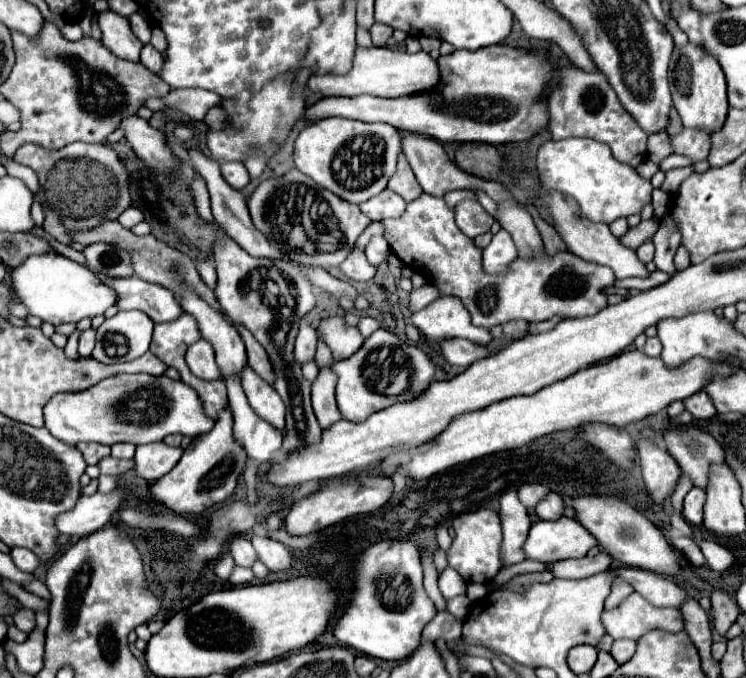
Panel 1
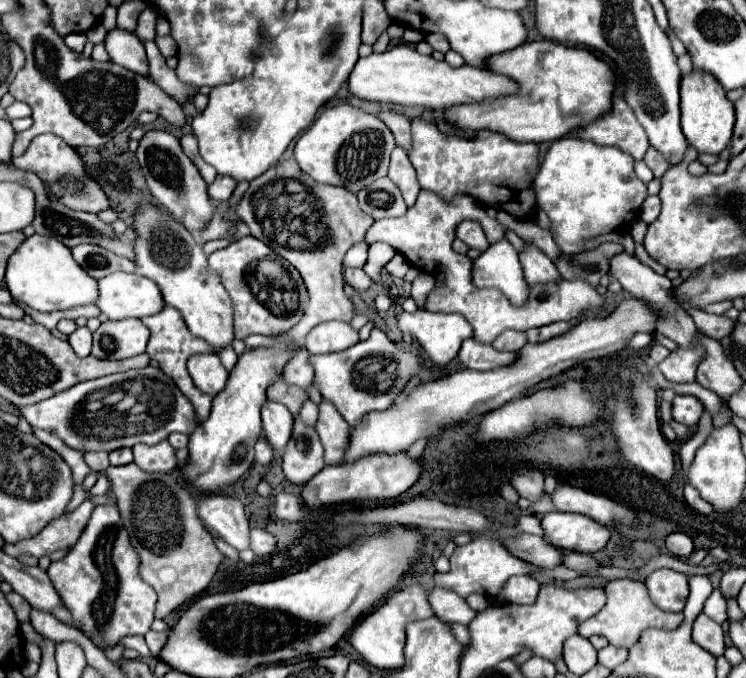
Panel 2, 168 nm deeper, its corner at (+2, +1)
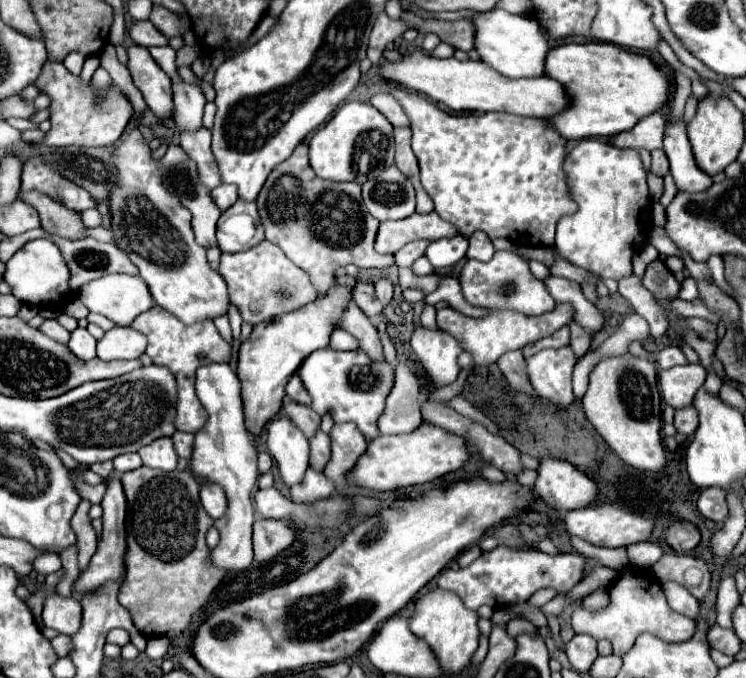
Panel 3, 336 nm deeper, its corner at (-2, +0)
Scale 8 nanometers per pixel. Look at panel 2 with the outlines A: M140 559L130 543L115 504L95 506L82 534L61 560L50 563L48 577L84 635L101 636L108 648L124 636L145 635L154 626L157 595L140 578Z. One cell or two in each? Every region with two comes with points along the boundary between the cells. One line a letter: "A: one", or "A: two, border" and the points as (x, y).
A: one

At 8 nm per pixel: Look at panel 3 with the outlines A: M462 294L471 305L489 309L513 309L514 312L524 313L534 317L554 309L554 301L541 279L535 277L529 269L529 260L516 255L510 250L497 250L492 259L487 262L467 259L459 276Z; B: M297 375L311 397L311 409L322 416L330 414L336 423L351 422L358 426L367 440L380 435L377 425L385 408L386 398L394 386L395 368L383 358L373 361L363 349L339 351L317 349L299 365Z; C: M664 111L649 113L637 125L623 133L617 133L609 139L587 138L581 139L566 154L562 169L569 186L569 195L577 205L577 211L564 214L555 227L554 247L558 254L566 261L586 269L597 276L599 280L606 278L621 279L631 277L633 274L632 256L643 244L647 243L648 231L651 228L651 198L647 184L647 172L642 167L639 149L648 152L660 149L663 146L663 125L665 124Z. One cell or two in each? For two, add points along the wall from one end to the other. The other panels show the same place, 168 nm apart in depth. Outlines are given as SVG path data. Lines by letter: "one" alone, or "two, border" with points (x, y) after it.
A: one
B: one
C: two, border (607, 139), (613, 146), (632, 147), (637, 150)

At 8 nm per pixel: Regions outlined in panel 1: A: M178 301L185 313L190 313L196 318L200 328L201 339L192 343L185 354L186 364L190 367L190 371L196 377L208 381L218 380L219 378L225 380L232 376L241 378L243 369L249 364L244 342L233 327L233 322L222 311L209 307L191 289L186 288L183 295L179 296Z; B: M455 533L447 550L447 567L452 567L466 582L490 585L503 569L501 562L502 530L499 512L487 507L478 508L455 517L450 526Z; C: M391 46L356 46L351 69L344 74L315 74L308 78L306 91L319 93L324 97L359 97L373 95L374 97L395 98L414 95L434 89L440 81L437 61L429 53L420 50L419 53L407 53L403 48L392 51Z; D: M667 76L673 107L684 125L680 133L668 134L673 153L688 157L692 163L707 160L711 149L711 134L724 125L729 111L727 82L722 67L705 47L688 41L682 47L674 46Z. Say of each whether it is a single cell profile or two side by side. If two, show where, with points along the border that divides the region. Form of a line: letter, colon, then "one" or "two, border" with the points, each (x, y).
A: two, border (201, 338), (205, 338), (211, 345), (214, 351), (214, 362), (221, 377)
B: one
C: one
D: two, border (683, 127), (703, 128), (711, 133)

